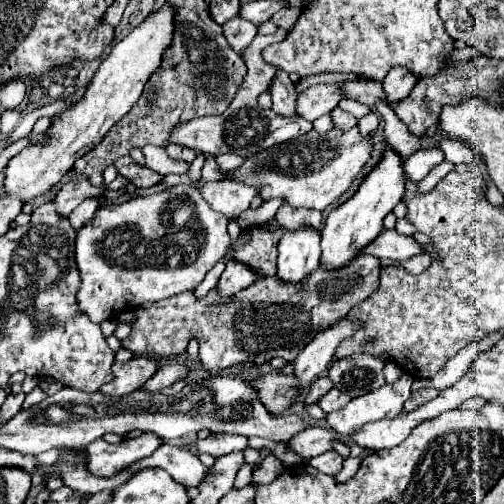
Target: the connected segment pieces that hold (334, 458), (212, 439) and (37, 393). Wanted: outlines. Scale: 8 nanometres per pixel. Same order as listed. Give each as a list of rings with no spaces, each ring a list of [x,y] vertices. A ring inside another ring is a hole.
[[[326,452],[326,454],[322,454],[322,456],[312,458],[308,464],[314,466],[314,470],[318,470],[318,472],[322,472],[322,474],[336,476],[336,474],[342,470],[342,462],[344,462],[344,458],[342,458],[338,452]]]
[[[210,434],[208,438],[198,440],[198,450],[208,452],[216,458],[230,454],[234,450],[244,450],[246,446],[248,446],[248,438],[238,434]]]
[[[34,388],[30,394],[26,394],[26,400],[24,400],[24,404],[22,404],[22,408],[20,410],[26,410],[26,408],[30,408],[30,406],[36,406],[38,402],[42,402],[46,398],[46,392],[42,390],[42,388]]]

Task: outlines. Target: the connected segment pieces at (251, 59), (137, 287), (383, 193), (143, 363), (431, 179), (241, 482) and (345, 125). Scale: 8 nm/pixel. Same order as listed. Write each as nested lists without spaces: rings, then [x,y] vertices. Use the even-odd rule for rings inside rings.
[[[282,28],[274,36],[262,36],[262,34],[258,34],[250,42],[250,46],[242,52],[242,58],[244,58],[244,62],[248,66],[248,74],[246,74],[244,84],[238,89],[236,98],[232,100],[230,108],[224,114],[220,114],[220,116],[204,116],[204,118],[196,118],[196,120],[178,124],[170,132],[168,142],[192,148],[196,152],[212,154],[212,156],[218,156],[218,154],[224,154],[224,152],[236,152],[236,154],[240,154],[240,156],[246,158],[250,154],[258,154],[258,150],[272,148],[272,146],[310,132],[312,124],[308,120],[304,120],[304,118],[300,118],[298,115],[282,117],[274,113],[272,109],[262,110],[262,108],[258,108],[258,102],[256,102],[258,94],[268,90],[268,85],[274,77],[274,70],[276,70],[274,66],[270,66],[270,64],[266,64],[262,60],[262,50],[268,44],[282,40],[286,34],[288,32],[282,30]]]
[[[174,186],[146,198],[132,198],[124,204],[102,206],[96,216],[78,230],[76,238],[76,264],[82,276],[82,286],[78,290],[80,310],[86,312],[92,322],[100,324],[102,320],[112,318],[112,310],[114,316],[118,316],[124,310],[146,302],[158,302],[174,294],[194,290],[228,250],[228,222],[230,220],[224,214],[214,212],[198,190],[190,186]]]
[[[386,150],[382,162],[364,178],[358,192],[344,202],[340,208],[332,210],[326,220],[322,234],[322,258],[320,266],[326,270],[338,270],[360,256],[360,252],[384,230],[382,220],[404,196],[404,178],[402,178],[402,160],[394,150]]]
[[[136,356],[130,362],[114,362],[112,374],[114,380],[104,384],[100,392],[114,394],[114,396],[126,396],[138,388],[142,388],[158,370],[156,358],[142,358]]]
[[[444,160],[444,162],[440,162],[438,166],[434,166],[434,170],[430,170],[430,174],[424,178],[424,182],[422,184],[418,184],[418,188],[424,192],[430,192],[450,170],[454,168],[454,164],[452,162],[448,162],[448,160]]]
[[[242,464],[242,468],[240,468],[240,470],[238,470],[238,474],[236,474],[234,488],[248,486],[250,482],[252,482],[252,466],[250,466],[250,464]]]
[[[340,108],[332,110],[330,116],[332,116],[332,122],[334,122],[334,128],[340,128],[340,130],[350,130],[358,122],[350,112],[344,112]]]

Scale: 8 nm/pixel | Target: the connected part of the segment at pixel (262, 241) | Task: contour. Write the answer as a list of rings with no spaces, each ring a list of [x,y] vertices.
[[[254,226],[248,230],[248,238],[234,250],[232,258],[236,262],[244,262],[246,266],[252,266],[252,270],[260,276],[274,276],[276,274],[276,246],[280,238],[286,234],[286,228],[280,228],[276,232],[262,230],[260,226]]]

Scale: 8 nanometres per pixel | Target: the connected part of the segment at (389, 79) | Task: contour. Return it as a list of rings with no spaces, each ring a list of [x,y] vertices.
[[[394,66],[382,82],[384,92],[388,96],[388,102],[404,100],[406,94],[410,94],[410,90],[414,88],[414,84],[416,84],[414,74],[410,74],[410,70],[406,70],[404,66]]]

